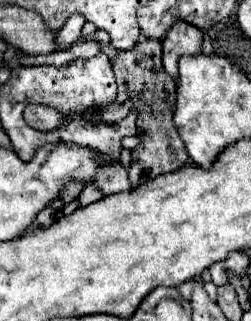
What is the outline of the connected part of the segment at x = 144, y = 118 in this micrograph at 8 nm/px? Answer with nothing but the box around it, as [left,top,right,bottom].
[113,40,189,188]

